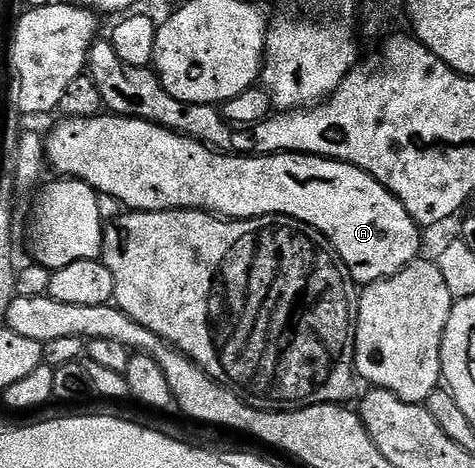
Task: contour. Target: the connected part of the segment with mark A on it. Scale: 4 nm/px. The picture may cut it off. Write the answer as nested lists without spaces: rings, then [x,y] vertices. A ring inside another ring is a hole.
[[[103,113],[91,119],[68,119],[63,118],[62,123],[54,127],[51,135],[45,136],[46,141],[46,162],[51,168],[54,167],[59,176],[67,179],[78,179],[86,182],[98,195],[116,197],[123,208],[130,211],[208,211],[212,215],[224,219],[259,219],[265,215],[287,215],[301,223],[312,225],[324,238],[337,250],[338,256],[344,261],[348,273],[353,277],[355,284],[369,285],[378,283],[382,279],[392,277],[400,273],[419,258],[418,250],[422,247],[422,235],[417,221],[404,209],[404,205],[380,181],[376,181],[368,173],[361,171],[359,167],[353,167],[351,163],[341,163],[338,159],[326,159],[322,155],[304,155],[301,153],[283,153],[280,155],[244,155],[241,153],[227,153],[215,151],[212,147],[205,147],[200,141],[189,139],[187,135],[177,135],[175,131],[169,131],[167,127],[161,127],[155,123],[149,123],[143,119],[129,119],[123,115]]]

